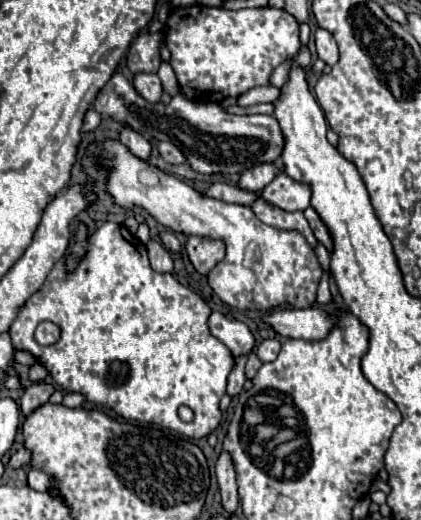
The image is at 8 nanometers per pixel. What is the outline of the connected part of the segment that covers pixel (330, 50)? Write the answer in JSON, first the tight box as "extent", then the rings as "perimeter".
{"extent":[316,28,338,66],"perimeter":[[[322,28],[316,30],[316,50],[318,50],[318,58],[324,60],[328,66],[334,66],[338,62],[338,44],[334,36],[330,36],[330,32]]]}

